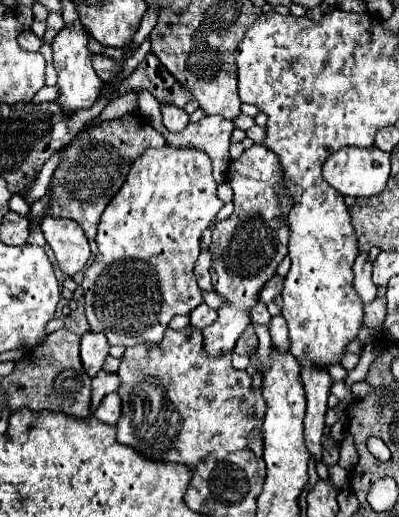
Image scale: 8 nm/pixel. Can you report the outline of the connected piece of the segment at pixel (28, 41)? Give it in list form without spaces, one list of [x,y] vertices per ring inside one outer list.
[[[23,31],[23,33],[19,33],[17,41],[19,41],[19,47],[25,49],[25,51],[39,51],[39,47],[43,45],[41,39],[35,37],[31,31]]]

